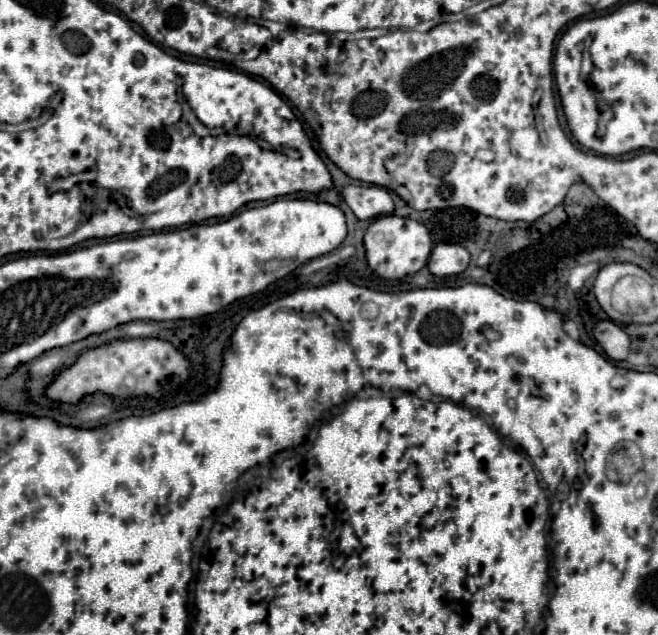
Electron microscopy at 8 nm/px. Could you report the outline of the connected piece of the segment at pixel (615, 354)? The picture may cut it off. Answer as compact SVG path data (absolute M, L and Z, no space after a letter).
M596 321L592 325L592 335L596 343L612 361L624 361L630 353L630 337L622 327L612 321Z

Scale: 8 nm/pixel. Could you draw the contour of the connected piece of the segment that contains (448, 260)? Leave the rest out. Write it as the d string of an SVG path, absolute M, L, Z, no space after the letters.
M440 245L440 255L430 257L428 269L436 277L450 277L462 273L470 263L470 253L460 245Z

